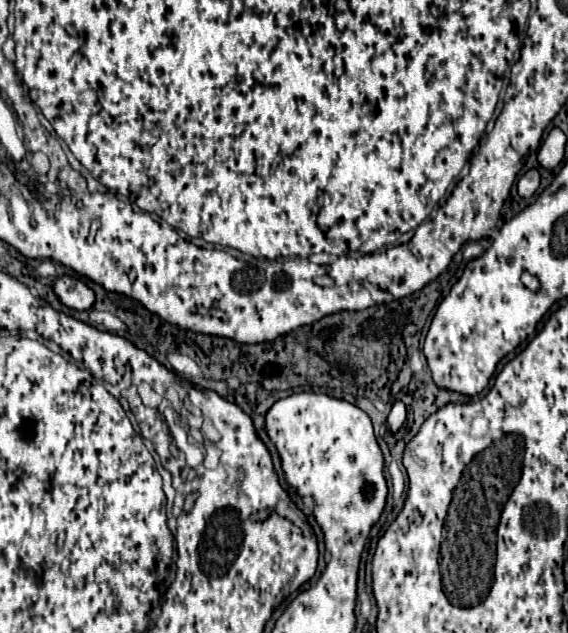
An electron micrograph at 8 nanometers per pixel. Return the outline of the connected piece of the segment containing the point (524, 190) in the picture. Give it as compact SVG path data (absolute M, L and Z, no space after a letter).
M531 168L529 172L525 172L519 182L517 182L517 188L519 188L519 196L521 198L531 198L535 194L535 190L539 188L541 184L541 172L537 168Z

